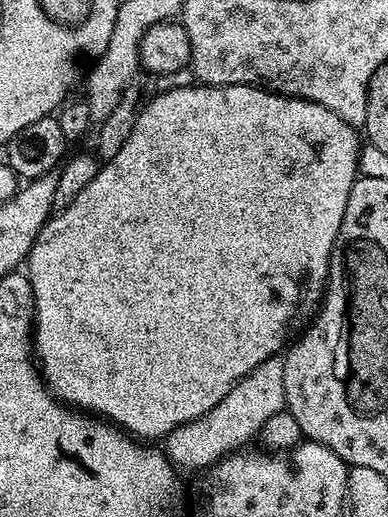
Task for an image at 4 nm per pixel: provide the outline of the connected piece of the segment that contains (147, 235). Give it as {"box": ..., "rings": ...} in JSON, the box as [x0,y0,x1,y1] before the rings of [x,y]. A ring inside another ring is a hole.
{"box":[27,84,362,442],"rings":[[[214,84],[212,86],[196,86],[197,88],[173,88],[170,92],[161,92],[153,101],[142,107],[139,118],[135,122],[135,130],[131,130],[127,142],[115,154],[115,158],[104,161],[97,169],[97,176],[79,190],[79,198],[71,202],[56,214],[39,230],[29,252],[27,275],[33,291],[33,351],[39,371],[45,381],[46,388],[53,393],[62,404],[70,405],[80,411],[99,416],[134,438],[145,442],[157,442],[157,439],[168,437],[181,424],[190,424],[201,416],[206,416],[211,409],[219,406],[226,393],[238,384],[251,370],[255,370],[267,358],[278,355],[316,317],[324,299],[329,282],[329,259],[335,246],[335,238],[339,234],[339,226],[343,222],[343,210],[347,210],[347,198],[351,194],[351,186],[359,175],[362,141],[357,141],[358,129],[348,124],[339,114],[327,110],[327,106],[319,106],[310,100],[301,100],[298,96],[282,96],[280,92],[270,92],[267,88],[255,88],[251,84]]]}

